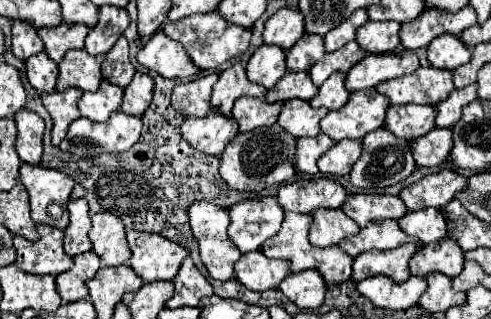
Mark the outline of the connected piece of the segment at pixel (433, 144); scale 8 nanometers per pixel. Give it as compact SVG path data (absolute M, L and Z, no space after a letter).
M434 128L422 138L416 138L410 142L412 154L416 164L422 166L440 166L446 162L450 150L452 150L452 130Z

